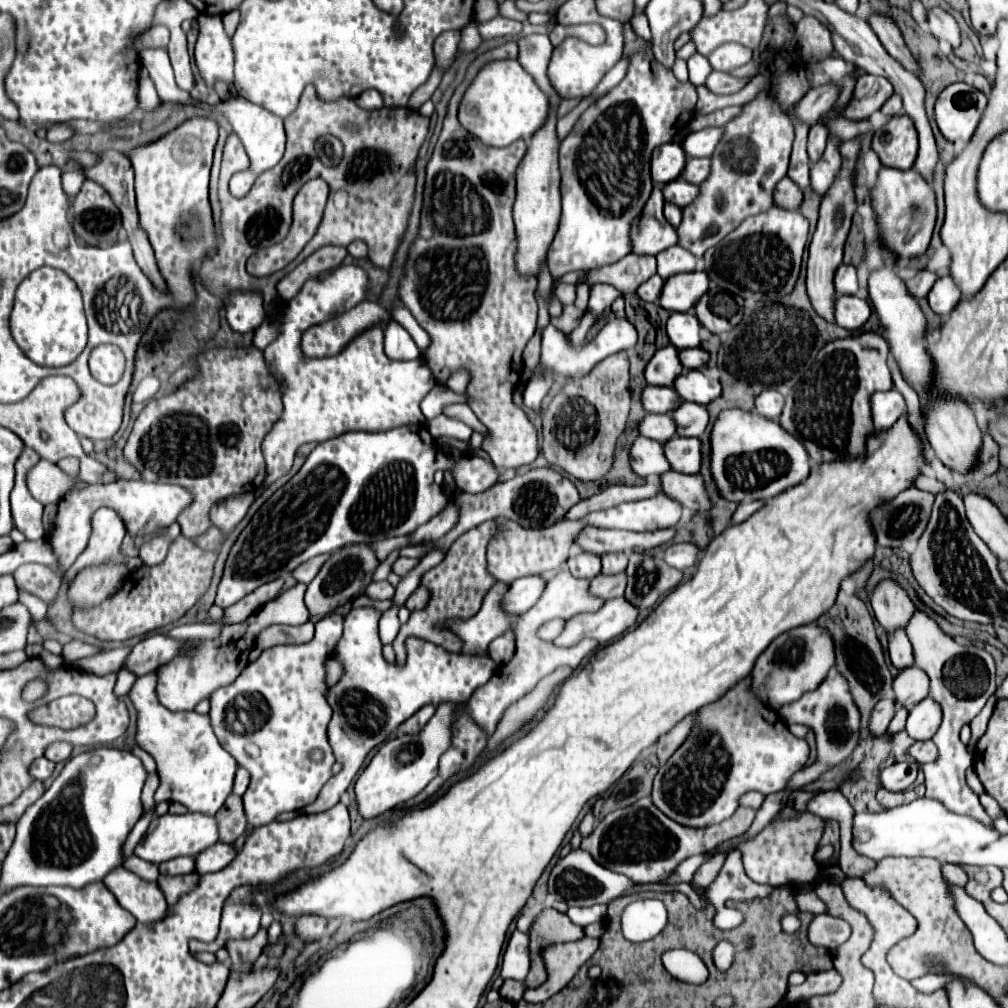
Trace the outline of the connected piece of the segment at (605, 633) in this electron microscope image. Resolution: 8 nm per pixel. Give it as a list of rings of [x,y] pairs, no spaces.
[[[626,597],[608,599],[602,609],[596,613],[580,613],[574,615],[568,623],[562,635],[554,639],[554,645],[558,647],[572,647],[584,637],[594,637],[602,645],[622,635],[626,629],[630,629],[638,619],[640,609],[626,601]]]

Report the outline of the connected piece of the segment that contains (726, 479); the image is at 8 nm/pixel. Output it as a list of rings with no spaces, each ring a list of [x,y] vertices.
[[[726,409],[720,411],[712,425],[710,473],[720,497],[726,501],[768,501],[784,489],[802,483],[810,473],[810,465],[804,445],[784,431],[780,423],[758,413]]]

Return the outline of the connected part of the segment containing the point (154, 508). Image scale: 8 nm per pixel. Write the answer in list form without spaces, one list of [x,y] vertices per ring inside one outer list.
[[[118,479],[106,485],[88,485],[80,491],[66,493],[58,503],[58,515],[54,521],[54,531],[48,537],[52,545],[52,553],[60,563],[60,571],[64,573],[76,557],[84,551],[91,535],[92,513],[100,507],[112,507],[124,521],[128,535],[152,535],[156,529],[170,527],[178,513],[192,501],[192,495],[176,485],[160,485],[160,483],[146,483],[142,479]]]

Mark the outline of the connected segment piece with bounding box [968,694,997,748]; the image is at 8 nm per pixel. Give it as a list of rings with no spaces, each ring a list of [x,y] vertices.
[[[993,694],[986,702],[982,711],[971,721],[970,728],[971,728],[972,737],[968,743],[969,747],[971,748],[973,748],[972,746],[975,747],[975,743],[977,743],[980,737],[985,733],[987,724],[994,711],[996,702],[997,699]]]

